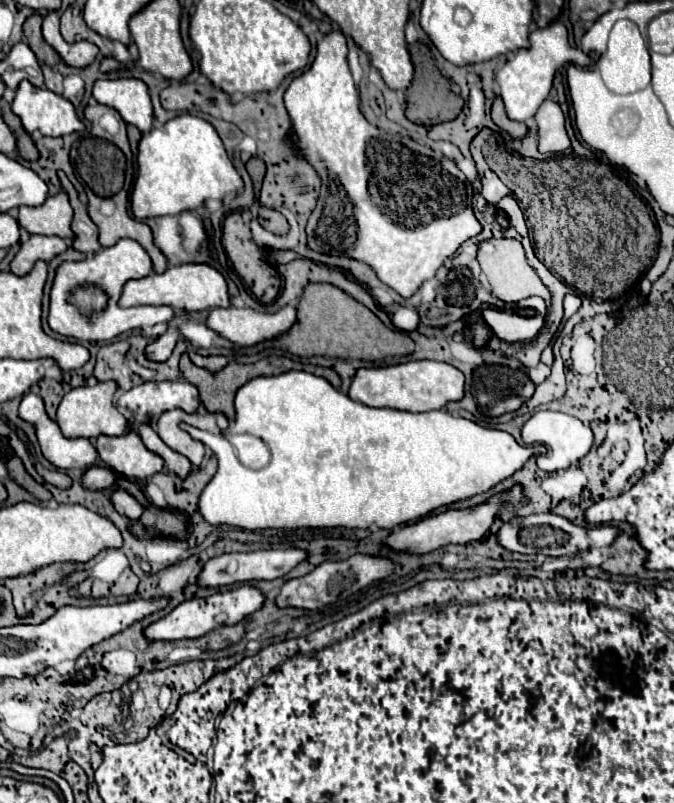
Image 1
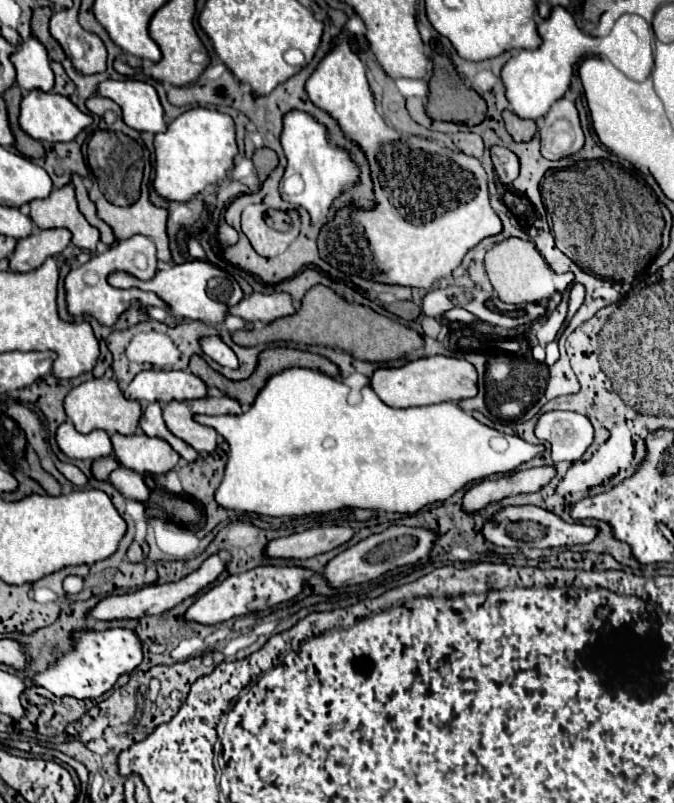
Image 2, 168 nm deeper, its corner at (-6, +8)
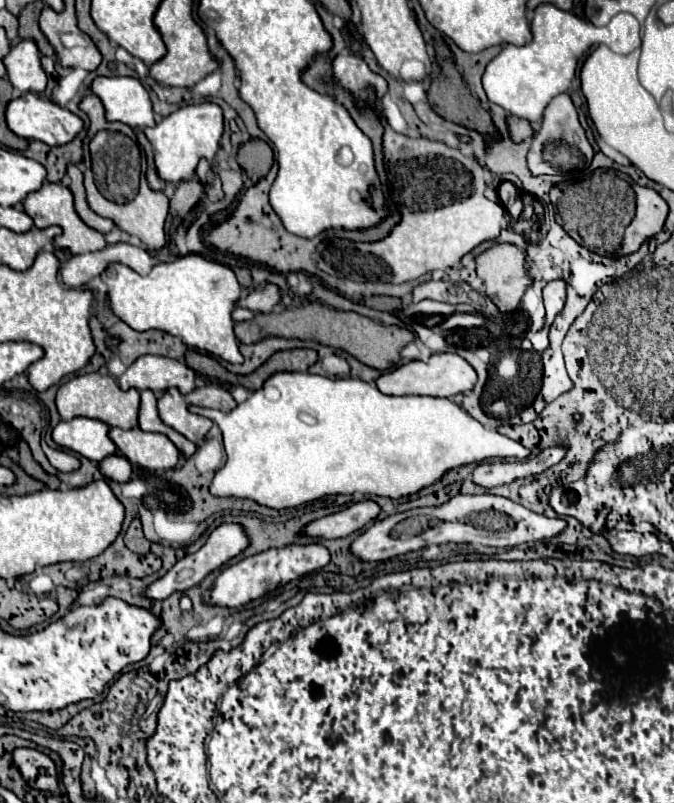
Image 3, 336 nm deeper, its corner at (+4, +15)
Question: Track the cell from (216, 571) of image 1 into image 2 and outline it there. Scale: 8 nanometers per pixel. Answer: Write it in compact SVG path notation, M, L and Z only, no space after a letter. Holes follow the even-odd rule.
M325 526L309 528L301 534L291 534L287 538L277 538L269 542L267 556L271 558L297 558L305 560L321 552L329 552L353 538L351 526Z

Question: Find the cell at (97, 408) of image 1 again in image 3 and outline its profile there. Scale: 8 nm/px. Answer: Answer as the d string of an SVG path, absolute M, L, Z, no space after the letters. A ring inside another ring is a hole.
M85 373L69 379L57 391L57 409L63 421L73 417L89 417L107 423L109 427L131 429L137 425L137 411L139 411L139 391L129 389L121 391L113 377L99 375L99 373Z

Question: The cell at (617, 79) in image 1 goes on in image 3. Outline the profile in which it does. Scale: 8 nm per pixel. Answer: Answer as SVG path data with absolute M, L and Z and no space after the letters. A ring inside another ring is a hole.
M539 5L531 21L533 41L517 47L507 45L493 57L483 73L483 89L491 103L501 105L507 113L523 117L527 121L541 121L547 103L569 89L573 81L573 71L581 55L585 55L593 45L607 45L611 51L629 55L641 47L641 27L631 13L617 13L609 27L595 27L589 21L575 17L555 5Z

